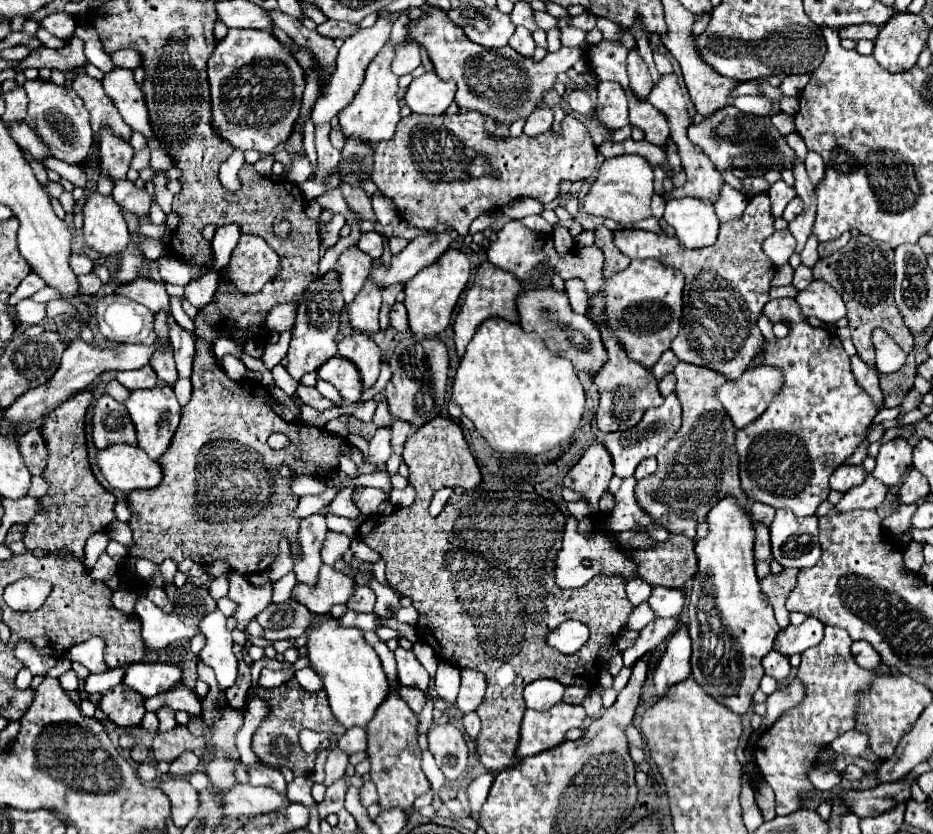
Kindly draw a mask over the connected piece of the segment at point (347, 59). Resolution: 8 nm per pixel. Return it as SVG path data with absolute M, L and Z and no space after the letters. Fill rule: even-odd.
M385 14L381 18L377 18L375 26L373 28L363 28L359 30L357 34L353 34L351 38L345 40L345 44L339 48L339 56L337 56L337 68L329 80L329 84L325 86L325 90L321 92L315 108L313 108L313 114L311 114L311 120L315 124L315 138L317 138L317 162L319 162L319 168L317 168L317 178L327 178L331 174L331 170L339 164L341 160L341 152L329 142L329 132L331 132L331 120L347 106L351 104L351 100L355 98L357 90L361 88L361 82L363 82L363 76L365 76L365 70L369 66L369 62L375 58L375 54L383 48L383 44L387 42L389 34L391 34L391 22L389 22L389 16L391 14Z

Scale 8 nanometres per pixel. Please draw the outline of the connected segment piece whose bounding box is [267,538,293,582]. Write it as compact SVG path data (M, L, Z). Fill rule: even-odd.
M287 538L279 540L279 554L275 558L275 562L269 566L267 574L269 578L275 582L279 578L283 578L287 572L293 570L293 558L291 558L291 544Z

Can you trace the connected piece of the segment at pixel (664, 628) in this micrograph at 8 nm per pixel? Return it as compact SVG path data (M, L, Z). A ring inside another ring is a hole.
M655 618L653 624L647 624L639 632L639 638L635 640L635 644L623 652L625 666L633 668L637 660L641 660L645 654L655 650L665 638L669 638L669 634L675 630L675 626L677 626L675 618Z

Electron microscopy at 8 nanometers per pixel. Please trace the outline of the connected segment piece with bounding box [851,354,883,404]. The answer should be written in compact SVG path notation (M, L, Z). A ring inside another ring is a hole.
M857 354L851 358L851 368L853 368L853 374L855 374L857 382L867 390L867 394L877 404L883 404L883 394L881 394L881 388L879 388L877 368L871 368L867 362L861 362L861 358Z

